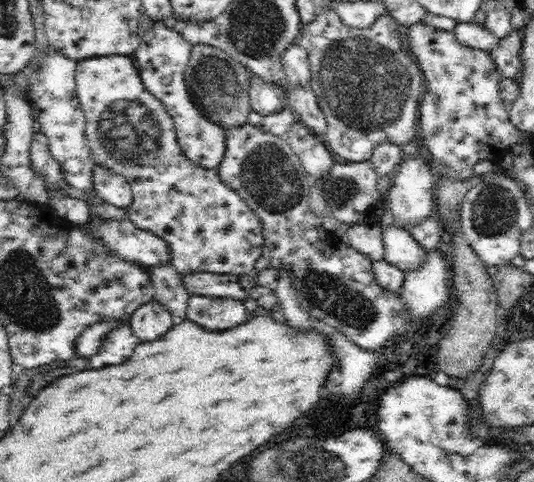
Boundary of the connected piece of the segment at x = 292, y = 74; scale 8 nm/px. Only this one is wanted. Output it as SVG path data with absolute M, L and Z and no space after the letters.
M296 42L282 52L281 62L286 79L284 85L305 86L310 84L310 62L307 51Z

